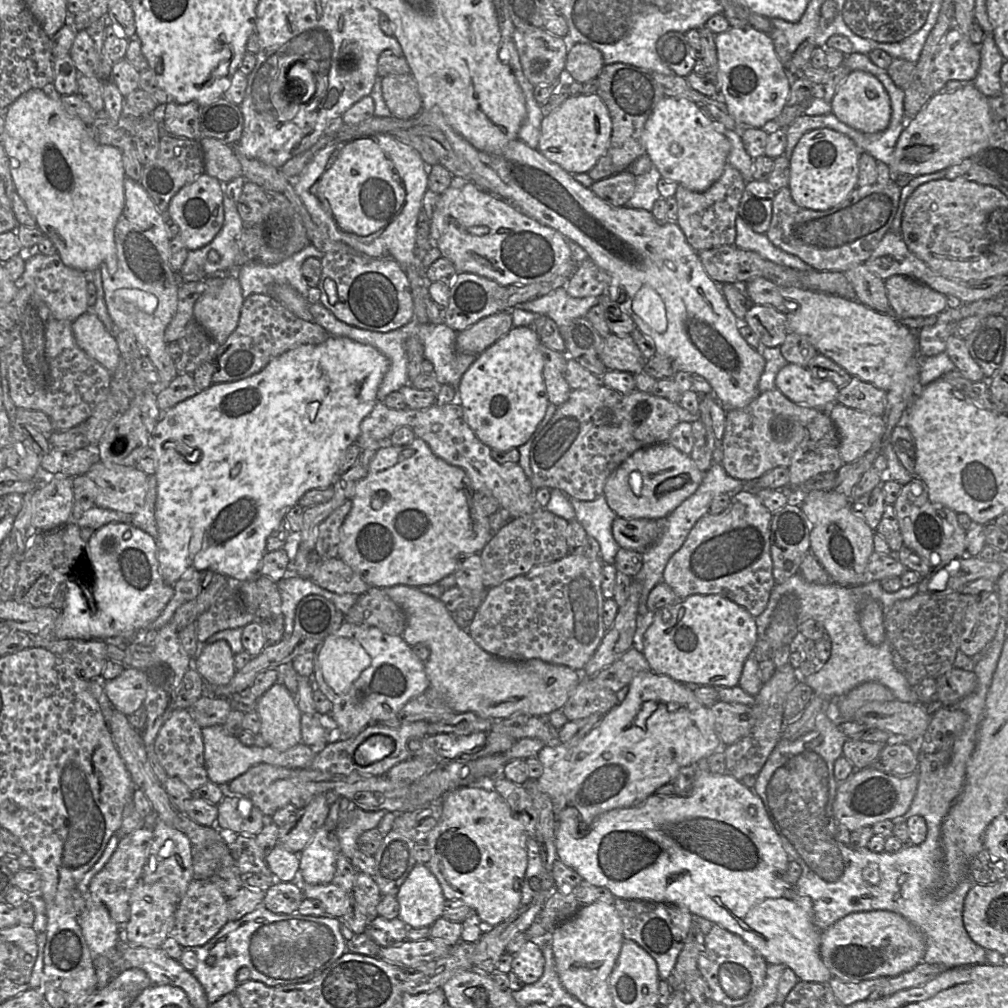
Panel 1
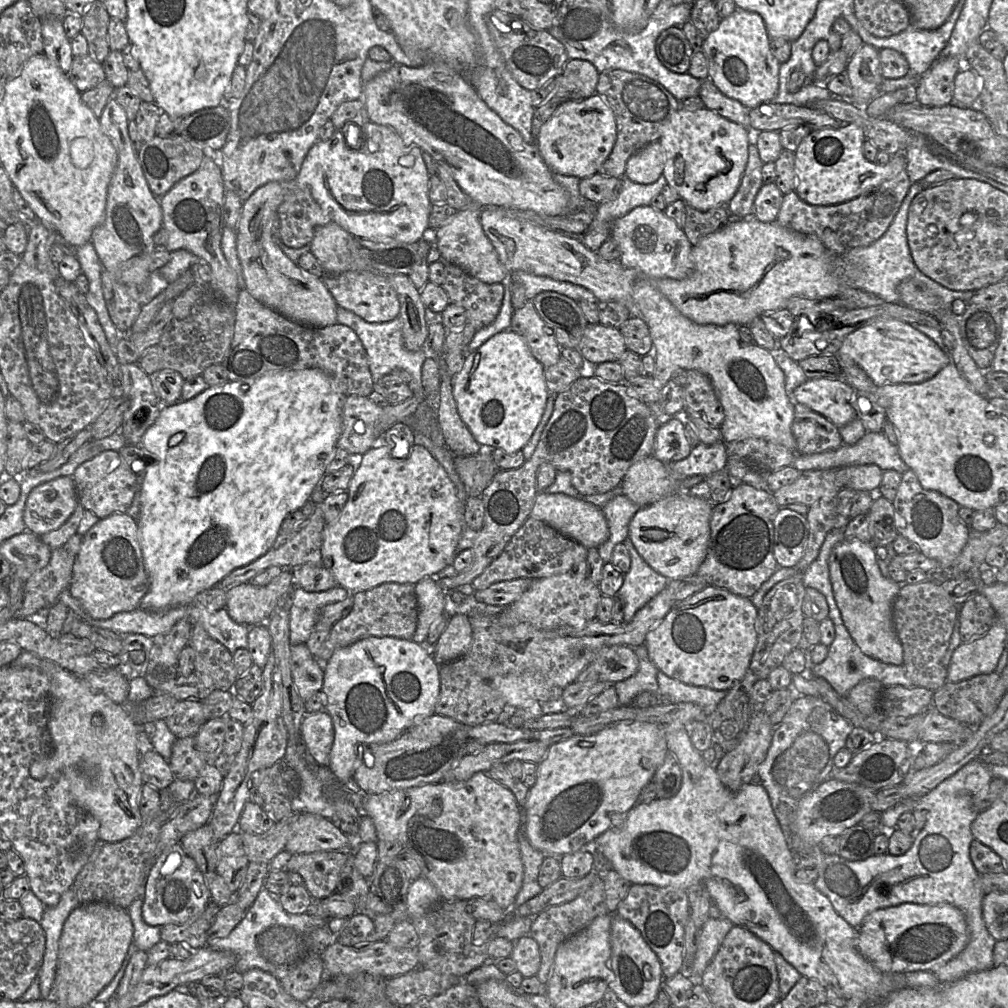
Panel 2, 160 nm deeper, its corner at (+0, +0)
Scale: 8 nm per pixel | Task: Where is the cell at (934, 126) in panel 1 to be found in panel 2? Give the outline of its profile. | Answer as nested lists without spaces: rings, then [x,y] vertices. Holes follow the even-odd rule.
[[[849,123],[841,128],[823,128],[811,131],[800,143],[795,154],[795,192],[810,205],[836,205],[850,201],[869,189],[894,178],[906,170],[905,150],[890,156],[885,165],[877,165],[865,159],[863,130]]]

